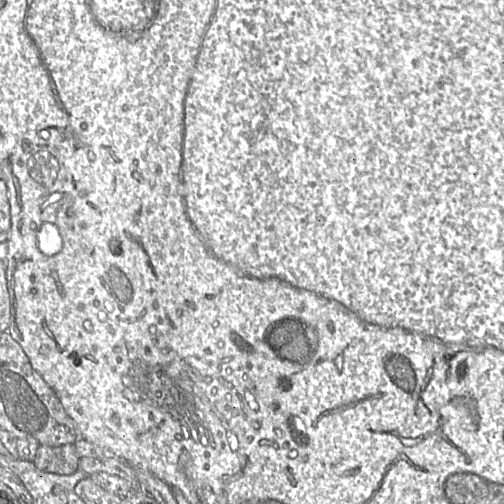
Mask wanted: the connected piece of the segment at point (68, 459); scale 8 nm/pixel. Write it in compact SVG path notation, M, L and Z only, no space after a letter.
M74 444L57 447L40 445L33 463L38 470L43 472L70 475L79 468L79 458Z

